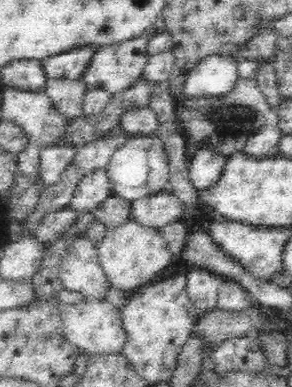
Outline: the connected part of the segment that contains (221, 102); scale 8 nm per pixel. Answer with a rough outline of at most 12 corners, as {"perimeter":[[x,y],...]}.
{"perimeter":[[255,78],[217,96],[177,94],[175,124],[188,165],[203,148],[234,139],[271,119]]}

